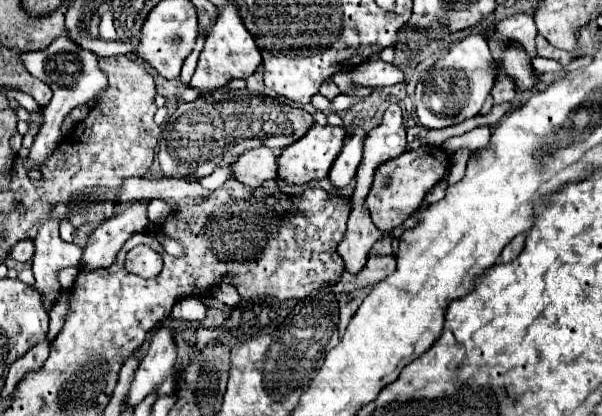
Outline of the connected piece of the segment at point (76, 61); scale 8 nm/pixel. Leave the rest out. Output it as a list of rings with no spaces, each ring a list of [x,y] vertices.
[[[66,36],[56,38],[46,50],[20,54],[20,62],[26,66],[26,70],[32,76],[36,76],[38,80],[46,82],[52,88],[52,94],[54,94],[50,104],[44,108],[44,124],[42,124],[42,128],[40,128],[32,148],[30,148],[30,158],[36,164],[40,164],[40,162],[44,162],[44,158],[48,158],[48,154],[52,154],[52,150],[64,138],[62,132],[60,132],[60,126],[62,126],[66,114],[72,108],[90,102],[94,98],[94,94],[100,94],[100,90],[104,90],[108,80],[106,80],[104,72],[98,70],[98,56],[92,54],[92,52],[82,50],[74,42],[68,42]]]

